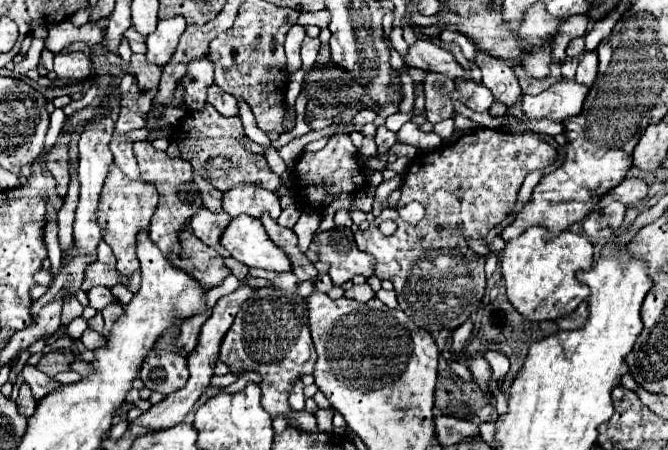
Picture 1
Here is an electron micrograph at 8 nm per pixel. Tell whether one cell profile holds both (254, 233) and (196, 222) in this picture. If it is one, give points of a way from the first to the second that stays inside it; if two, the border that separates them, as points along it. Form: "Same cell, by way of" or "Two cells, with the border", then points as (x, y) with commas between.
Two cells, with the border (230, 256), (229, 251), (227, 251), (225, 247), (221, 245), (220, 240), (222, 237), (222, 232), (225, 232), (225, 229), (231, 224), (232, 219)

